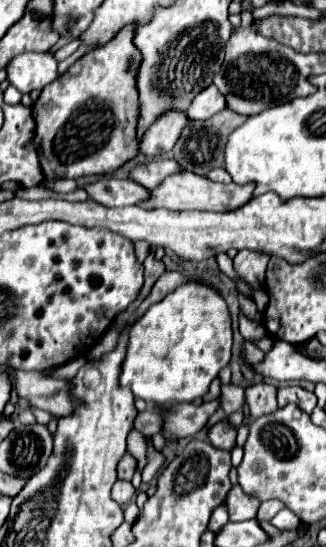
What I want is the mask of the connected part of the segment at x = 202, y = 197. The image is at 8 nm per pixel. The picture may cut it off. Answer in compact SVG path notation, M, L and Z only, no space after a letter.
M176 173L164 179L164 183L152 191L150 199L140 203L144 209L168 209L168 211L232 211L236 207L242 207L244 203L248 203L252 199L254 193L254 185L222 185L222 183L214 183L208 177L196 175L196 173Z

